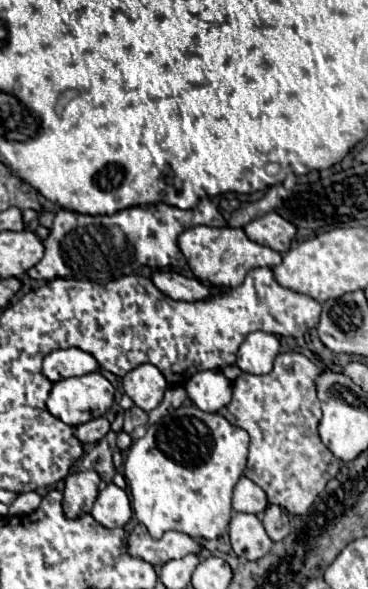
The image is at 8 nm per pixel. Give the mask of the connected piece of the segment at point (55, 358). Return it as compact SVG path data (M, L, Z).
M73 347L57 349L43 359L43 375L51 383L67 379L67 377L75 377L75 375L85 375L85 373L91 373L97 369L99 369L99 365L89 353L83 353Z

